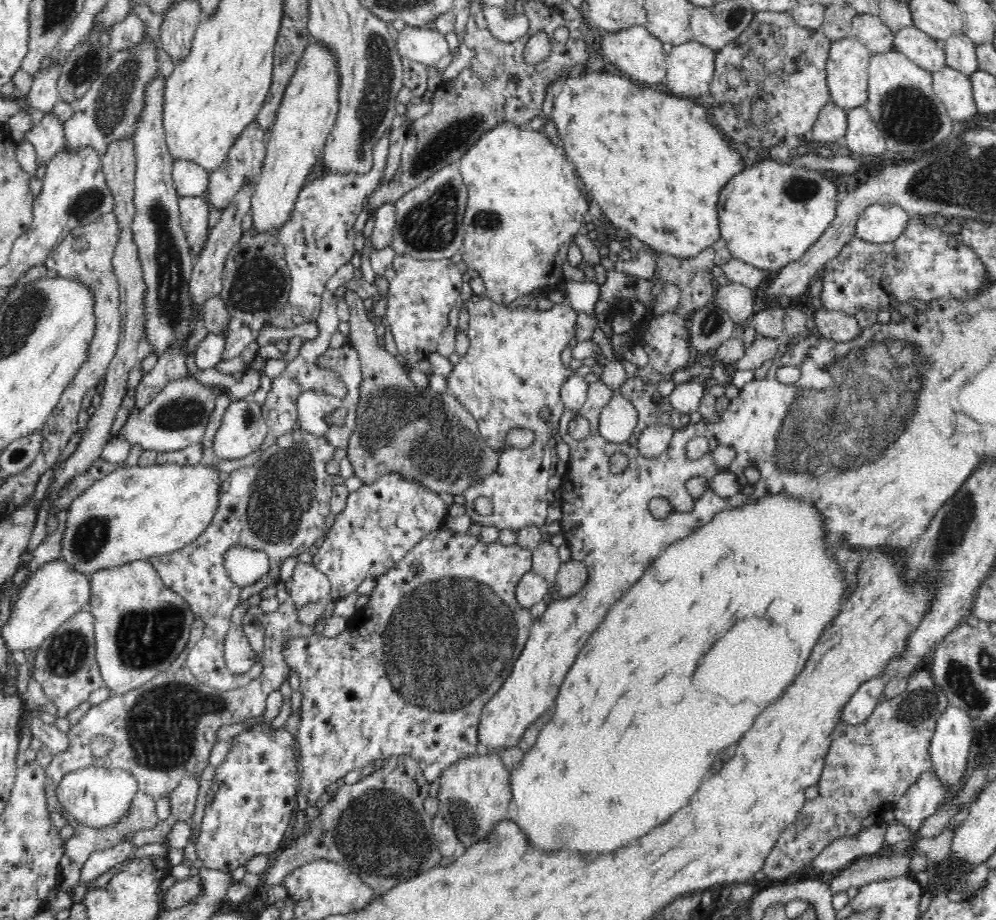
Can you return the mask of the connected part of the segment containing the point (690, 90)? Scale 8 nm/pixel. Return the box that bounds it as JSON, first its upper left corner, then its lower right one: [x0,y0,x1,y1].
[666,41,715,96]

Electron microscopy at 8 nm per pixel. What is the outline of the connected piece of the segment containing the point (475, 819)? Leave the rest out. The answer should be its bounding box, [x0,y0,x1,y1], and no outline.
[438,750,509,847]

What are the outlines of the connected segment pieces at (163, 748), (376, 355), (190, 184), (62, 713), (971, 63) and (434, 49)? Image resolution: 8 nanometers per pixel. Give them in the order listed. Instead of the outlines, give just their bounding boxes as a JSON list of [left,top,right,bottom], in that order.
[[44,596,314,892],[342,288,497,495],[173,161,210,198],[31,610,104,718],[944,32,979,76],[395,24,449,67]]

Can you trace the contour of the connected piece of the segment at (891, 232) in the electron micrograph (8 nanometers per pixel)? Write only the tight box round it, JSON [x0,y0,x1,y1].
[855,204,910,244]

